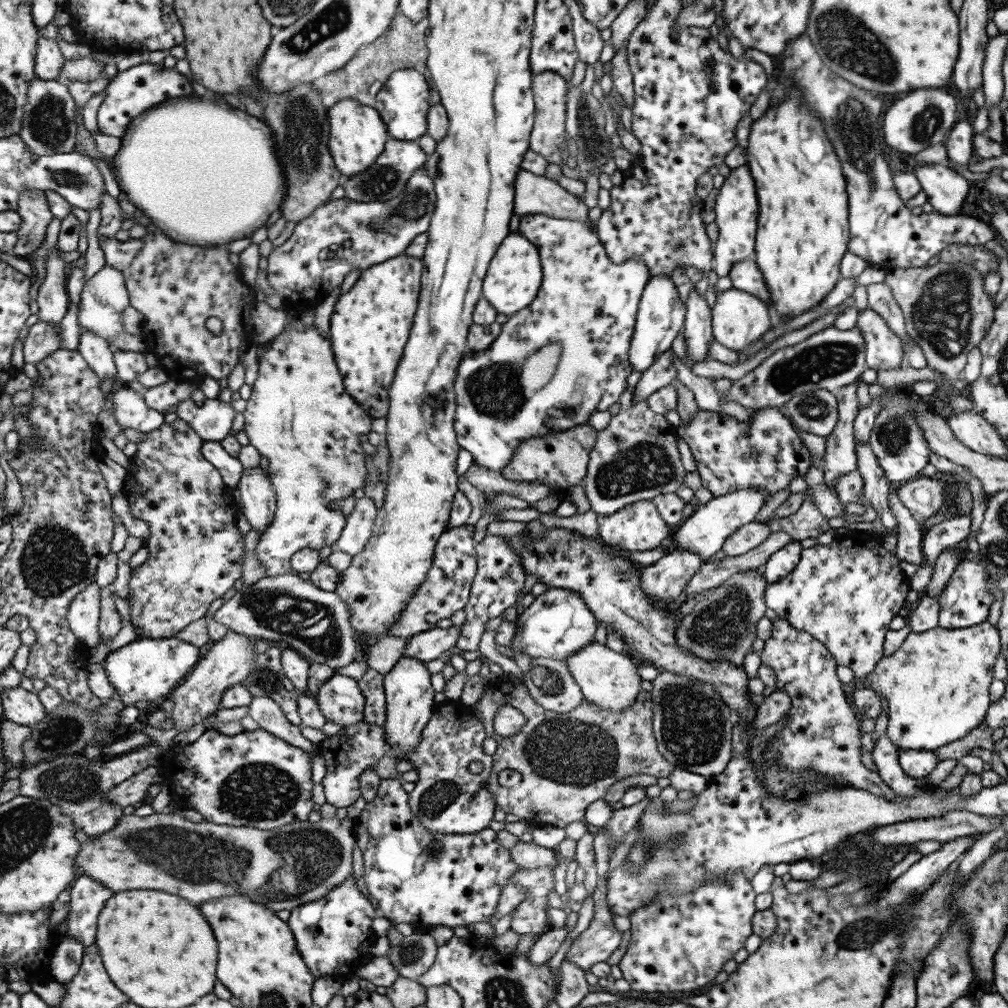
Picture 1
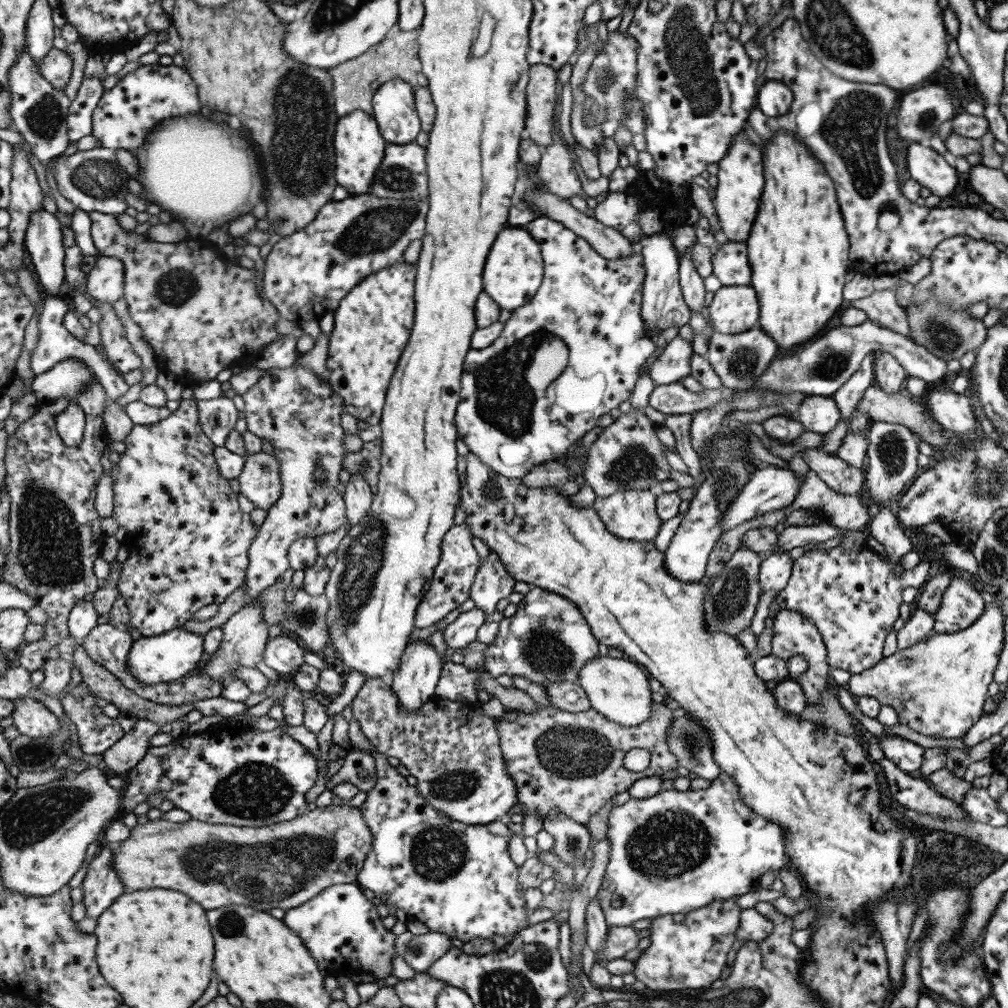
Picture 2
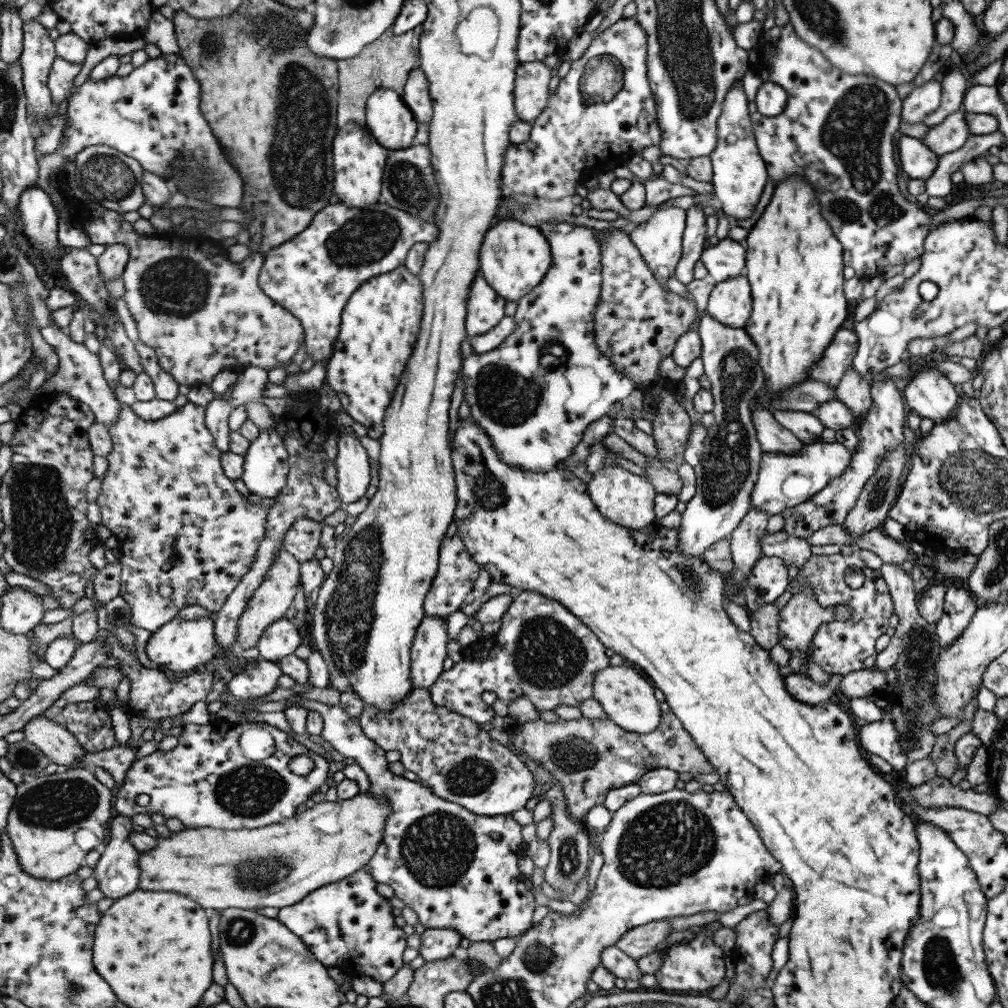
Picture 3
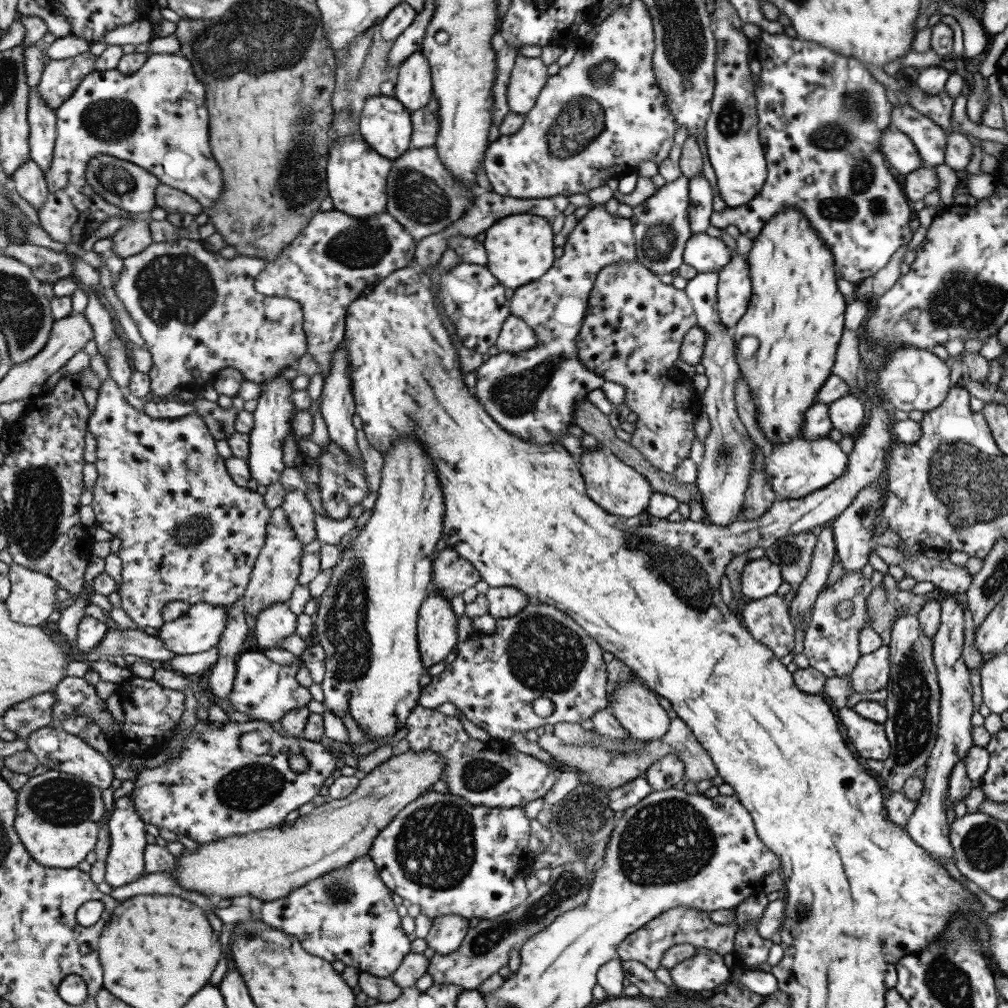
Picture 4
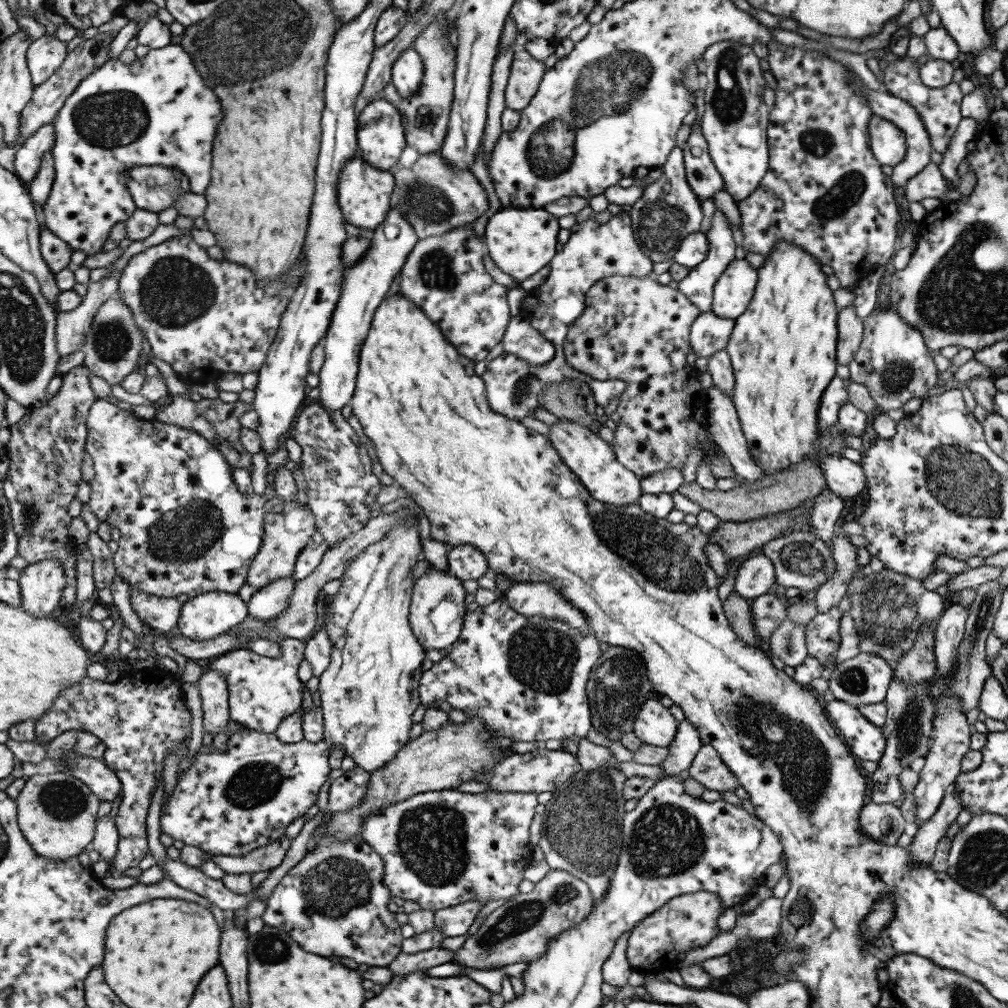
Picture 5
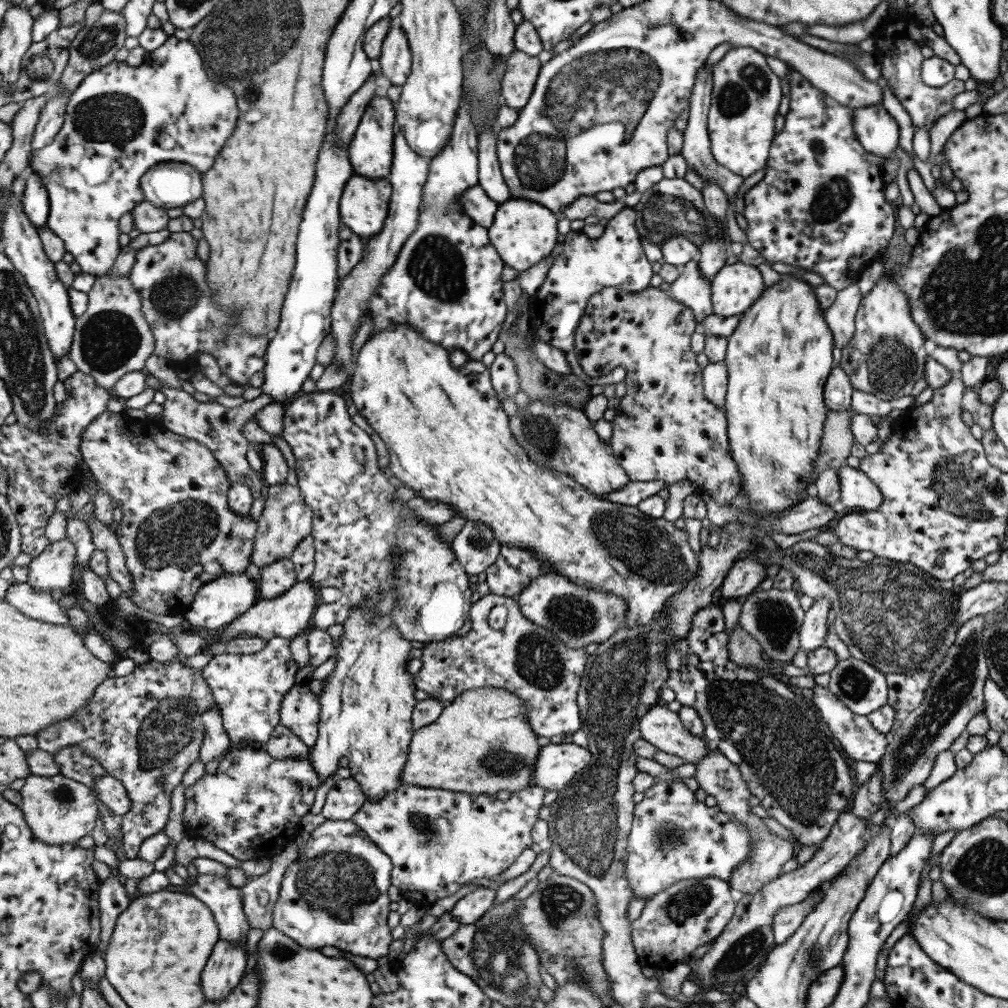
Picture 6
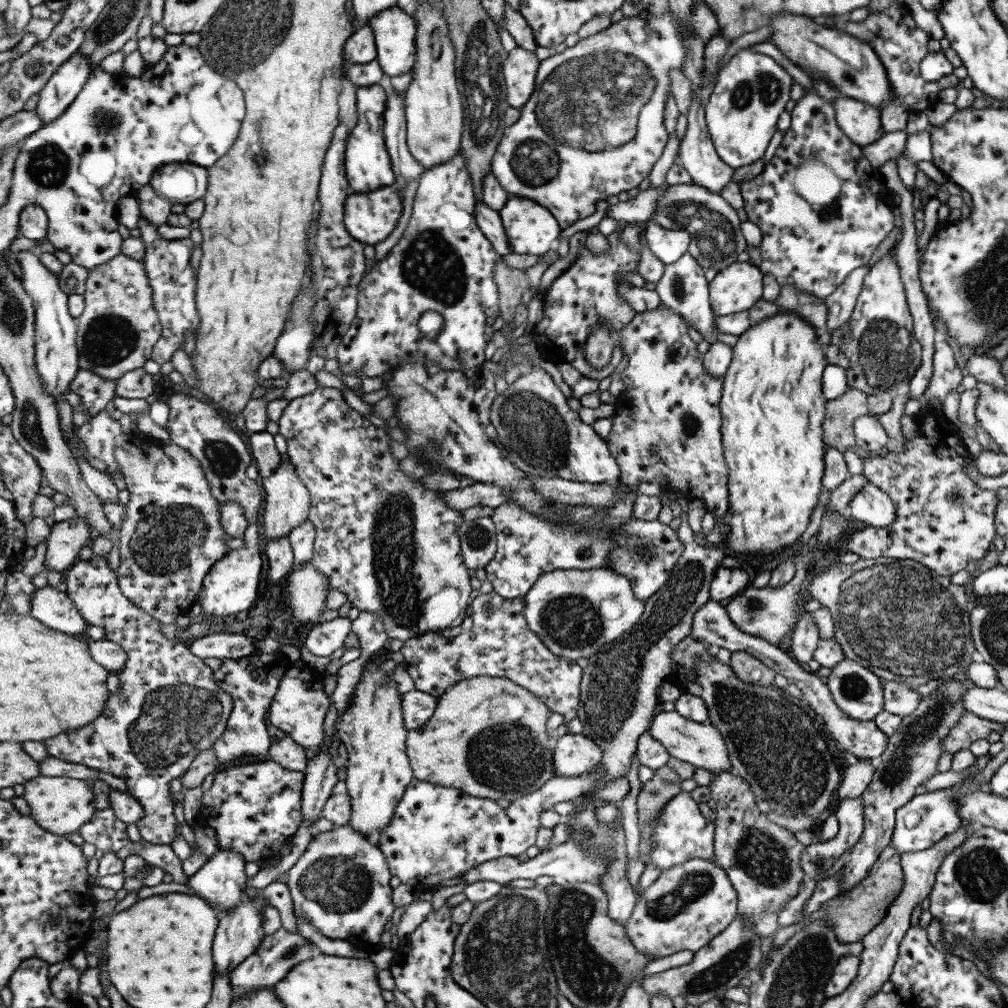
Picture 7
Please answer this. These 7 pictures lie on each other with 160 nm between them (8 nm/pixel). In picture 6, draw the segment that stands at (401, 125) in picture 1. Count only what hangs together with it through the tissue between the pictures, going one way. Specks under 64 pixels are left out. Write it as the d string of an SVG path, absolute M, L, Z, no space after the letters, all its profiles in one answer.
M375 97L363 115L362 121L356 130L354 139L351 141L349 156L355 173L371 179L385 179L389 174L389 166L392 166L395 134L391 130L393 124L393 106L387 97Z

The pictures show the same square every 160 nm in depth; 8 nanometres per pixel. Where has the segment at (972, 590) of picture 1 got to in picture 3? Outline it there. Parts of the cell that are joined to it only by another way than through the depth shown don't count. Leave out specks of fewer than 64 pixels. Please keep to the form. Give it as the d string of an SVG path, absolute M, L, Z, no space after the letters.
M957 587L946 589L942 615L933 625L940 648L946 648L959 638L978 606L969 592Z

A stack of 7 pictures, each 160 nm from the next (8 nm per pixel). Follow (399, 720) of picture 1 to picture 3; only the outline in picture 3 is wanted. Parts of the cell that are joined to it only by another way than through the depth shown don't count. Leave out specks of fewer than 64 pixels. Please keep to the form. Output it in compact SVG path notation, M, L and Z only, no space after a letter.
M425 615L416 629L411 648L412 688L431 688L438 680L447 646L445 617Z

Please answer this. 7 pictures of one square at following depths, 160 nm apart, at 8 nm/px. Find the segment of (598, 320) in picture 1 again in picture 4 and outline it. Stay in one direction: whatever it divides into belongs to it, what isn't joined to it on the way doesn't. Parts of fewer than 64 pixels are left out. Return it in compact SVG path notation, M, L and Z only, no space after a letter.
M592 204L587 214L577 221L575 227L569 232L562 246L563 254L554 259L549 270L541 278L537 278L537 281L515 289L514 294L507 301L510 314L521 318L531 330L534 330L535 347L517 353L501 352L481 363L476 369L477 382L474 395L485 412L502 429L513 433L518 440L531 441L535 446L543 446L547 443L560 444L559 435L567 434L567 426L573 425L574 404L587 399L586 394L589 390L595 390L595 388L602 390L603 396L612 407L624 402L625 389L620 384L603 380L580 363L575 342L577 342L576 336L584 319L588 296L596 275L603 266L614 262L636 260L631 228L632 223L629 219L608 214L603 204Z

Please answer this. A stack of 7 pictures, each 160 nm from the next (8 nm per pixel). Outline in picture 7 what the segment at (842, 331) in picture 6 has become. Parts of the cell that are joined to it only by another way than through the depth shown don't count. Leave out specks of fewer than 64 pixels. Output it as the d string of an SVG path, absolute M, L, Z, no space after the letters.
M867 265L860 267L849 272L842 284L823 300L826 306L824 328L827 328L827 331L839 328L849 318L861 291L863 278L868 271Z

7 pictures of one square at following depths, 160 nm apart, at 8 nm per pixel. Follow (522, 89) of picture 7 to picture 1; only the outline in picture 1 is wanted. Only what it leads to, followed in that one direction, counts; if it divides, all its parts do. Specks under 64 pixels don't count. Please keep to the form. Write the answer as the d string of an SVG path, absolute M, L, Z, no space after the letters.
M545 71L533 74L531 81L532 99L534 102L534 121L528 136L528 148L540 154L548 163L557 163L562 167L559 159L561 146L567 140L563 135L566 119L566 83L567 81L558 74Z

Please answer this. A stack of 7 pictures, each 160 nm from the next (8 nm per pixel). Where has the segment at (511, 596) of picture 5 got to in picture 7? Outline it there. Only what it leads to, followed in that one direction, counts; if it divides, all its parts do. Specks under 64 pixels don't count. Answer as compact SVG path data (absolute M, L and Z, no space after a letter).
M604 568L552 570L537 578L521 597L524 602L522 615L527 628L541 639L551 654L573 661L577 658L589 658L604 644L623 636L637 624L644 609L644 602L634 597L629 579Z

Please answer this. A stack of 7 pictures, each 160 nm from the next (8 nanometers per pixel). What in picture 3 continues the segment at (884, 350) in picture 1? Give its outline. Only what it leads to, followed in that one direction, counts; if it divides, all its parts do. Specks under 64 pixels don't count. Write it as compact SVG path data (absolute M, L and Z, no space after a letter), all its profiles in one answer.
M885 377L883 380L870 383L870 397L871 406L856 423L859 442L851 450L847 468L839 476L832 478L819 493L809 497L805 502L784 508L779 513L779 516L783 518L782 531L789 536L805 539L806 536L820 528L833 524L840 525L859 497L863 485L879 466L882 456L892 450L898 442L904 442L907 439L906 416L908 409L904 404L904 397L895 386L895 380Z

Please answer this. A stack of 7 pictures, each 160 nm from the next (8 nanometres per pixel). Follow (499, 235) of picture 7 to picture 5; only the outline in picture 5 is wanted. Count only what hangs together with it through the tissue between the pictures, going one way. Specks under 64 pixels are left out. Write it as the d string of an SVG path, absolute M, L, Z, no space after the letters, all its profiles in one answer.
M440 150L419 154L410 168L399 169L392 176L394 187L390 194L390 208L399 210L399 214L413 228L416 240L473 224L475 219L487 212L487 195L477 178L467 169L448 166L440 157Z

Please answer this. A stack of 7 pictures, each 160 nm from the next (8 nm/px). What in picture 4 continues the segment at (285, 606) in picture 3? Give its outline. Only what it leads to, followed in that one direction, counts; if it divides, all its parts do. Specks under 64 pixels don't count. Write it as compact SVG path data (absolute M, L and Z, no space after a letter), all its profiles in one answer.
M282 506L274 508L272 520L268 526L266 545L261 549L252 572L252 580L248 584L248 589L243 598L246 612L255 620L265 609L280 602L287 602L291 598L295 586L300 584L304 545L299 535L293 530L286 510Z

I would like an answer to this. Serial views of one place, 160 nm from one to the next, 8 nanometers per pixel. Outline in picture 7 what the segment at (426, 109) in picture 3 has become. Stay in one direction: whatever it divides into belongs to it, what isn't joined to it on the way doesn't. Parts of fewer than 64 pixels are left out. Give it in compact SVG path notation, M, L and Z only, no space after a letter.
M398 7L377 14L369 22L377 45L377 62L390 78L412 68L415 60L416 24Z

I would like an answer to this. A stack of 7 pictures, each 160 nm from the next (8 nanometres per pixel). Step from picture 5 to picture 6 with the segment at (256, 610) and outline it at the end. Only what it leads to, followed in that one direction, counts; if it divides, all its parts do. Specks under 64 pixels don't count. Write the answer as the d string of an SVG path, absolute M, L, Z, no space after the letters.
M290 558L275 561L262 570L259 587L261 599L277 598L297 581L298 574Z

